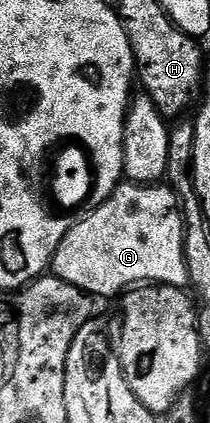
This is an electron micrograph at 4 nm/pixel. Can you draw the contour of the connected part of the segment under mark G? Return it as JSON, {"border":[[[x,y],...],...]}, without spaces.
{"border":[[[123,181],[91,214],[85,214],[60,240],[52,263],[53,277],[80,288],[88,296],[117,299],[123,292],[139,284],[159,286],[190,286],[190,273],[184,256],[185,225],[178,195],[166,184],[139,184]]]}

